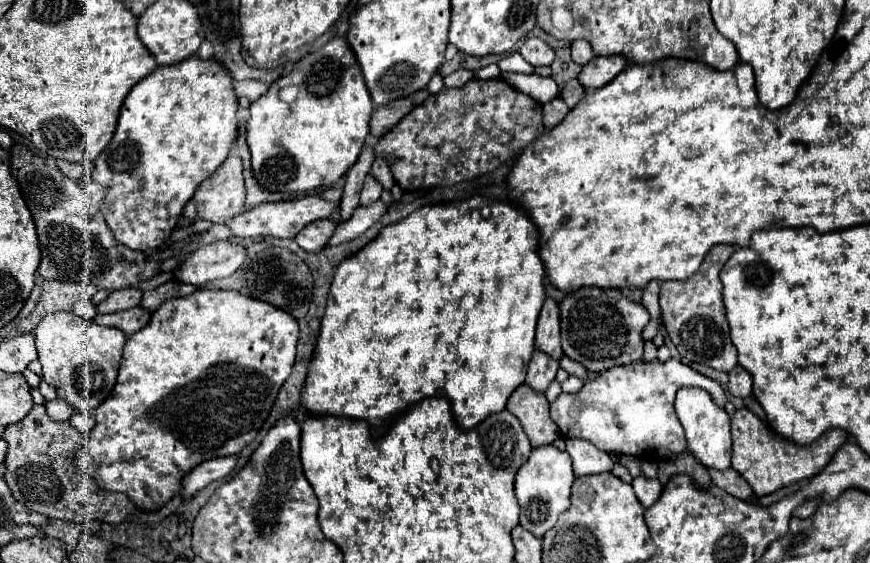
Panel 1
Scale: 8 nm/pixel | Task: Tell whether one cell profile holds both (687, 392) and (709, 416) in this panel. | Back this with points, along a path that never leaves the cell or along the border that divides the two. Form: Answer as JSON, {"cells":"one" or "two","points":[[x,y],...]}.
{"cells":"one","points":[[700,407]]}

